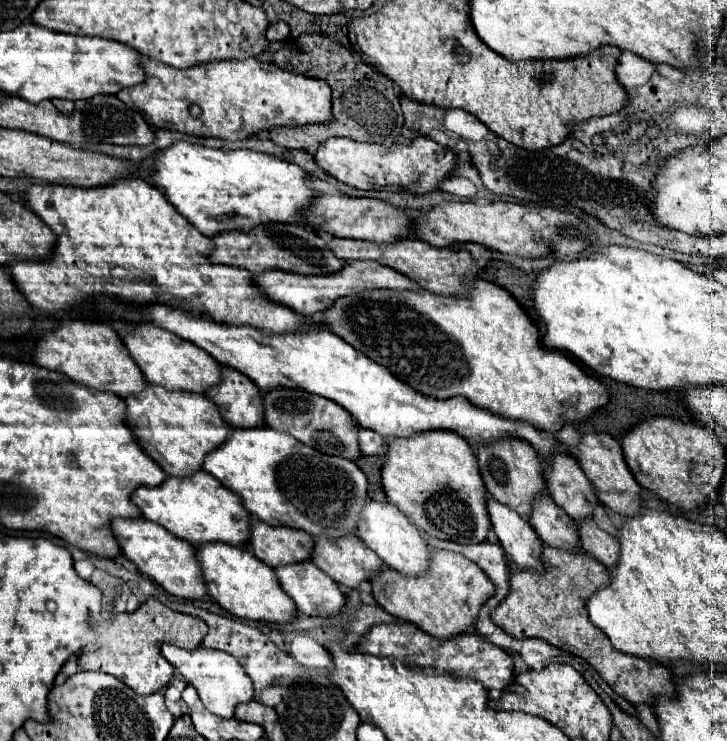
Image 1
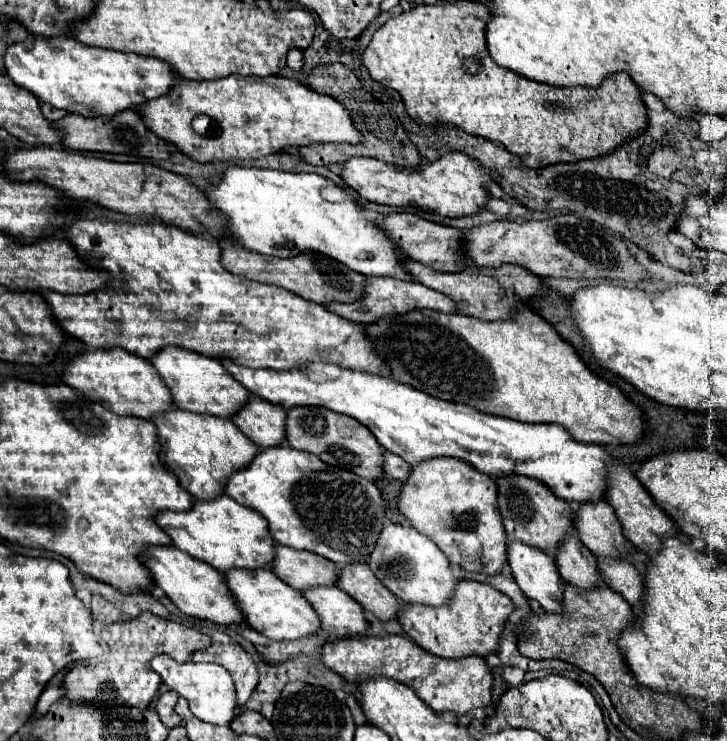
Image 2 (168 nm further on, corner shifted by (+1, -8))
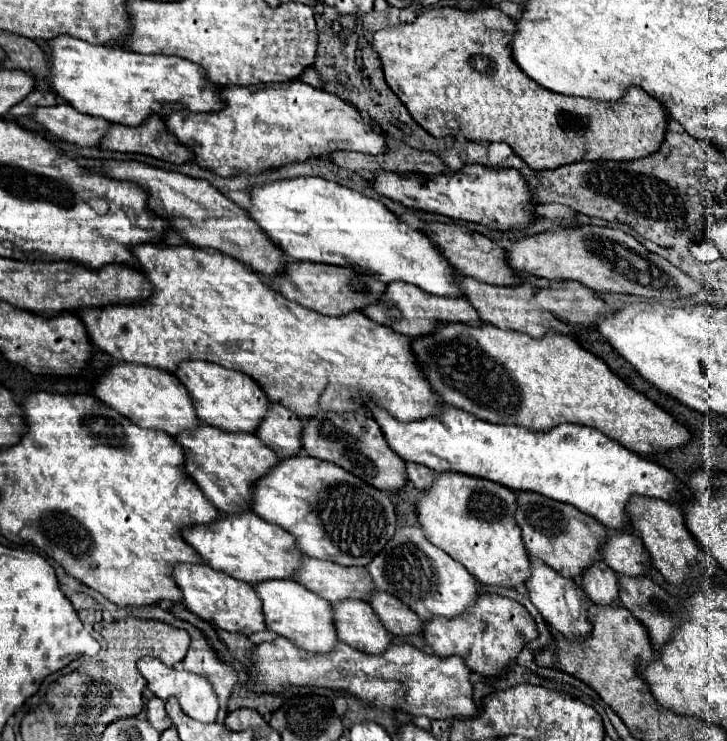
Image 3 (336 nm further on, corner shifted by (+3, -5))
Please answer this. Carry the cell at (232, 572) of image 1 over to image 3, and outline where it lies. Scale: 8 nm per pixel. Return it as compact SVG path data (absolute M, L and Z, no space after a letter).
M293 579L285 581L263 581L253 585L257 595L263 601L263 613L267 629L289 639L297 647L305 651L313 651L317 655L331 653L337 645L337 631L333 623L333 607L329 601L321 599L313 591L305 589L301 583Z

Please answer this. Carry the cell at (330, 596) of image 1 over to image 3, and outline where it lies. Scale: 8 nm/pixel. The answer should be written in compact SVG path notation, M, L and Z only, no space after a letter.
M345 599L333 605L333 609L337 635L343 643L369 655L381 655L387 651L391 635L367 601Z

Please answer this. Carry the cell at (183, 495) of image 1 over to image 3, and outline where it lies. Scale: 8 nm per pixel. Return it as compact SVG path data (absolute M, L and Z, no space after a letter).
M245 511L241 515L221 515L211 525L185 529L183 537L207 565L251 585L271 579L291 579L303 563L303 551L297 549L295 537L285 533L281 527L267 523L253 511Z

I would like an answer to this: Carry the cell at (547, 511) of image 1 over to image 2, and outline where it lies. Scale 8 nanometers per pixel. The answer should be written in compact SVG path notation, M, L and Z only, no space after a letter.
M573 530L563 538L553 558L565 582L575 582L575 586L583 588L591 588L593 584L599 582L599 572L595 568L595 554L591 554L591 550L585 548L585 544Z

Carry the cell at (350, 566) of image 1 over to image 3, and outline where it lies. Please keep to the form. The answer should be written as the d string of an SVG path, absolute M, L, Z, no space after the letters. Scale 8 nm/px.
M377 591L375 597L371 597L369 605L379 615L385 629L393 635L421 635L423 621L397 597Z

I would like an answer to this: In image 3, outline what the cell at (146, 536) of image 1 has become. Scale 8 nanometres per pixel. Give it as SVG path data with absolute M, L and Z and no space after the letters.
M181 563L175 567L175 581L183 591L185 607L191 613L205 619L207 623L225 629L229 633L243 633L243 635L267 629L263 617L263 605L253 585L247 585L245 581L235 581L233 577L221 571L211 569L209 565L191 565L191 563Z

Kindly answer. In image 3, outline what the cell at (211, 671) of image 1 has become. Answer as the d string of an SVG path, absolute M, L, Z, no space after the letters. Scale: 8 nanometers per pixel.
M141 657L141 659L137 661L137 669L139 669L139 673L145 677L147 687L149 687L149 691L153 691L155 697L159 697L159 699L163 699L163 701L169 699L169 697L177 697L181 709L183 709L191 719L201 721L201 723L213 723L213 721L215 721L219 703L217 703L217 695L215 695L211 683L209 683L205 677L193 675L193 673L183 671L183 669L177 671L177 669L173 669L173 667L163 665L163 663L161 663L159 659L155 659L155 657Z

